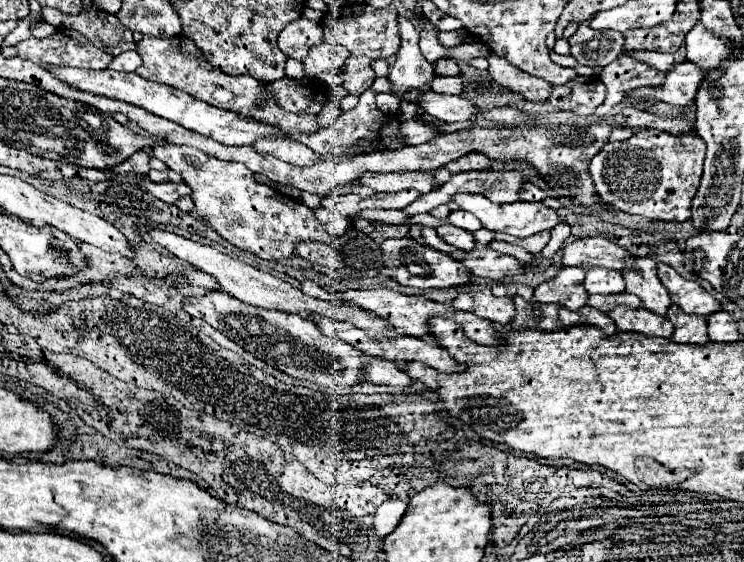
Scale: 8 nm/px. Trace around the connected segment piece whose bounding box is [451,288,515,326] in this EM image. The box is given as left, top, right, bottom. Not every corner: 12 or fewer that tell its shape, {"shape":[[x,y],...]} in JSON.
{"shape":[[491,288],[463,292],[455,310],[473,312],[501,326],[515,316],[513,298]]}

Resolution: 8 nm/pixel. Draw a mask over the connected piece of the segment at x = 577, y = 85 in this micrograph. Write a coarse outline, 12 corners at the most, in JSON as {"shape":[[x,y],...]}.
{"shape":[[577,76],[553,86],[549,104],[589,116],[603,104],[605,86]]}

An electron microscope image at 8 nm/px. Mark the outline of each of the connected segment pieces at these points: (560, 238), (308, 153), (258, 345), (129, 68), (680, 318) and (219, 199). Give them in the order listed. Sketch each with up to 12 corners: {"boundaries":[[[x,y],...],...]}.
{"boundaries":[[[565,222],[551,230],[551,240],[543,248],[543,258],[553,258],[569,238]],[[269,136],[257,140],[259,154],[275,156],[293,166],[309,166],[327,158],[305,144]],[[221,290],[185,312],[291,378],[363,382],[363,352],[311,318]],[[135,50],[123,52],[107,64],[111,70],[135,72],[141,56]],[[671,306],[667,318],[675,326],[671,340],[683,344],[709,342],[703,316],[689,316]],[[153,148],[199,218],[263,260],[333,240],[311,208],[243,164]]]}

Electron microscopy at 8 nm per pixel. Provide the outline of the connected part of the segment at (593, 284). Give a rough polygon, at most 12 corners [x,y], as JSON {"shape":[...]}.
{"shape":[[591,268],[585,276],[589,294],[625,292],[623,274]]}

